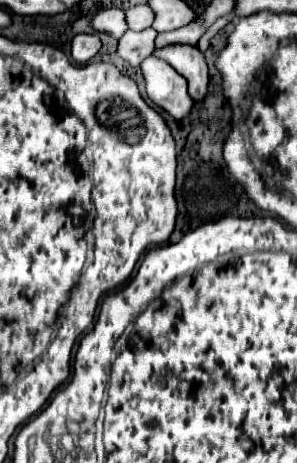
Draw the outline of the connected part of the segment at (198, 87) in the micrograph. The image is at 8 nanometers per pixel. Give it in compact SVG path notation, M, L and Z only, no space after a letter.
M173 45L165 47L161 51L155 49L153 53L159 59L165 59L173 69L177 69L189 83L189 95L195 101L203 101L207 97L207 85L209 85L209 71L205 55L191 45Z

